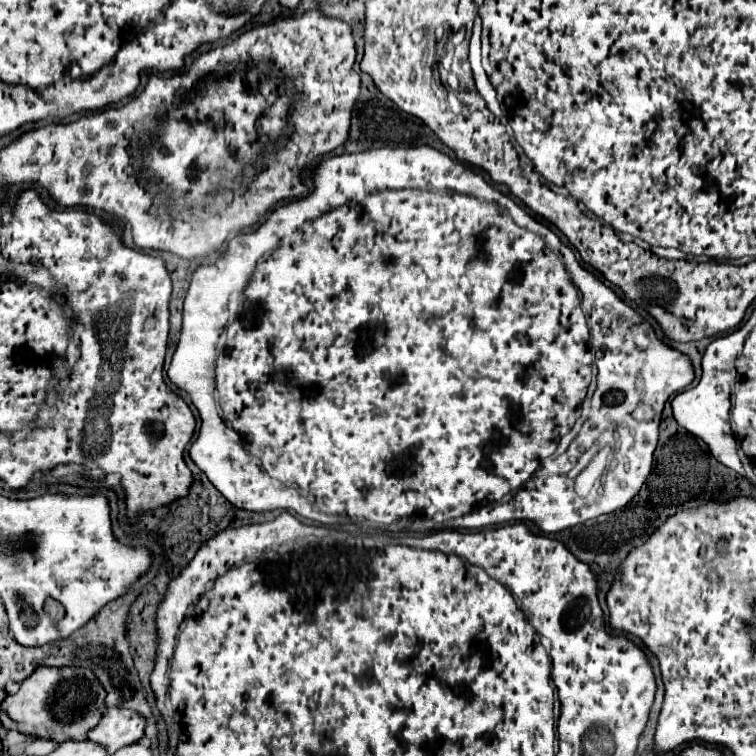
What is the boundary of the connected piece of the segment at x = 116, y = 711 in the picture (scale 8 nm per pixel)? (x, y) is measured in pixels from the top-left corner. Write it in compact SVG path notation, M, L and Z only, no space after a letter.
M114 706L104 712L100 724L88 732L88 738L92 742L104 744L108 754L114 754L120 748L138 742L144 736L144 728L146 718L140 716L140 712Z

